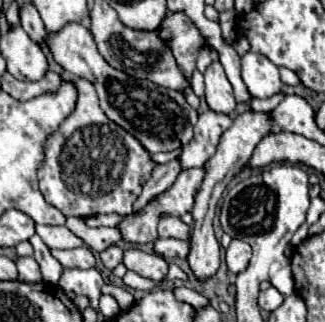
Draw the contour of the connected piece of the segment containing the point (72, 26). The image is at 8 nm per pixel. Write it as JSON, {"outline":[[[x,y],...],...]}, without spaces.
{"outline":[[[69,23],[59,33],[51,33],[47,45],[55,61],[63,68],[61,76],[65,80],[73,80],[77,77],[89,79],[97,89],[103,113],[119,127],[123,127],[127,133],[131,133],[151,155],[181,149],[193,139],[193,125],[197,123],[197,111],[189,107],[189,103],[185,101],[185,95],[179,91],[171,91],[161,85],[155,85],[151,81],[147,83],[147,81],[129,77],[127,73],[111,67],[99,55],[89,29],[83,27],[81,23]]]}

